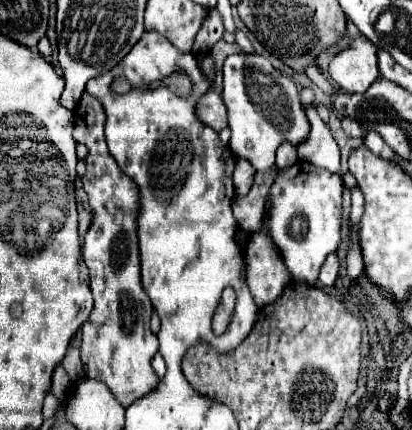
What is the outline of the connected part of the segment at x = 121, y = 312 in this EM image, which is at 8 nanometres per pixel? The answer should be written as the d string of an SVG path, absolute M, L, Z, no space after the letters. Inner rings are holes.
M85 91L75 107L73 137L89 151L83 187L93 209L93 223L85 235L83 259L89 269L95 307L81 327L81 361L87 377L105 383L115 399L123 407L129 407L133 401L147 395L159 381L151 369L151 359L157 353L159 343L149 329L153 305L141 283L139 239L135 227L135 215L139 215L139 191L135 191L135 183L131 183L131 179L119 171L115 159L111 159L105 145L103 125L105 111L101 103Z

